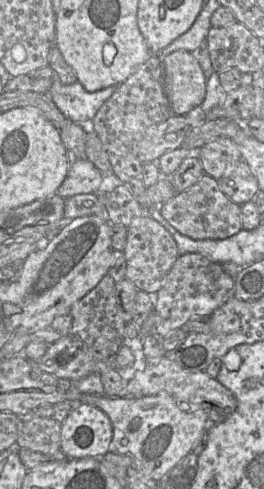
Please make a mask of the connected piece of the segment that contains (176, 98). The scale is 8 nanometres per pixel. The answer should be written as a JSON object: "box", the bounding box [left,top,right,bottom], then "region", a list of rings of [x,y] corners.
{"box":[163,50,207,115],"region":[[[178,50],[163,58],[164,89],[174,115],[186,115],[206,94],[207,79],[193,54]]]}

